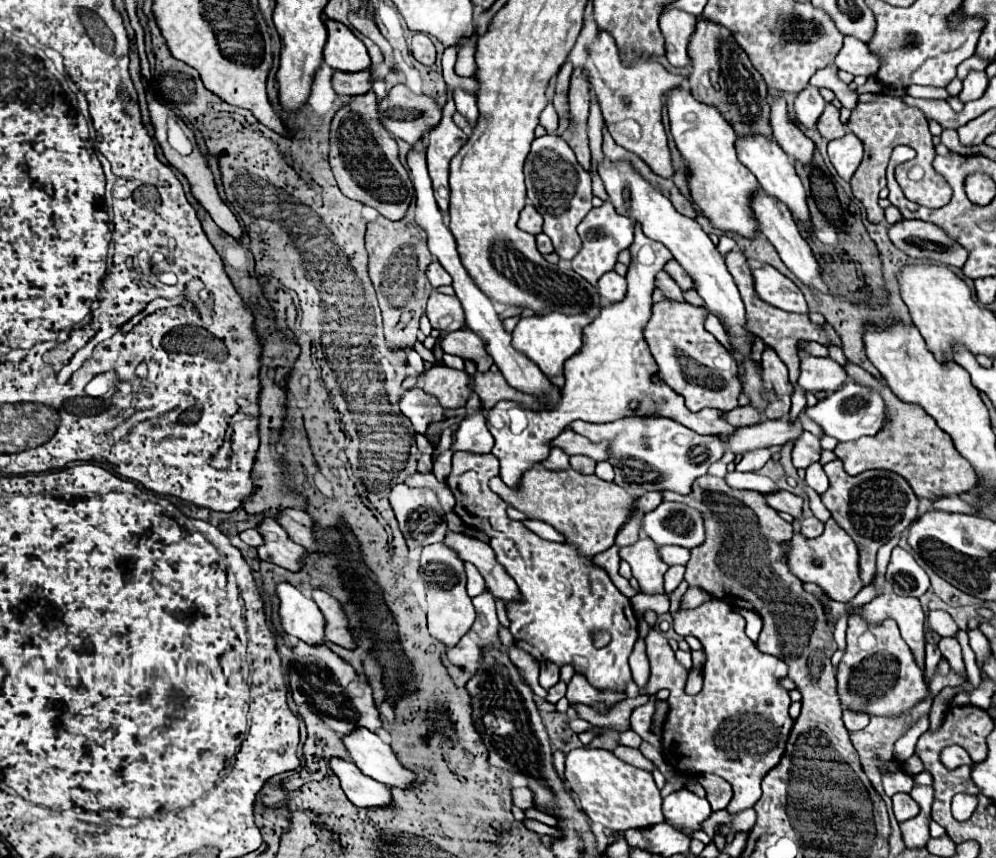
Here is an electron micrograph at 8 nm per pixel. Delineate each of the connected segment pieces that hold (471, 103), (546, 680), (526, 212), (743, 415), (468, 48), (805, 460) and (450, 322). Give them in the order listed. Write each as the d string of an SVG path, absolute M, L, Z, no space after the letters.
M454 90L454 102L456 102L456 110L468 120L468 128L474 128L474 122L478 122L478 106L476 106L476 98L464 90Z
M542 662L540 664L540 686L544 690L550 690L558 680L560 680L560 668L550 662Z
M530 204L524 206L524 210L520 212L518 228L522 228L528 234L534 234L534 236L542 232L542 216L538 214L538 210L534 210L534 206L530 206Z
M736 406L730 412L722 412L726 416L726 422L730 422L732 426L744 426L744 424L754 424L760 422L762 416L756 414L756 410L752 406Z
M476 34L462 36L458 42L458 62L456 62L456 74L460 76L474 76L476 74L476 62L474 62L474 42Z
M802 430L798 440L794 440L792 462L796 468L806 468L808 464L820 460L820 438L808 430Z
M440 292L432 294L428 300L426 314L430 318L432 328L436 330L454 332L454 330L460 330L464 324L464 312L456 296L446 296Z

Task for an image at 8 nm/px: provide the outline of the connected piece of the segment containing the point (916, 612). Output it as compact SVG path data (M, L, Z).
M884 592L882 596L874 598L872 602L862 604L862 606L856 606L856 608L850 608L848 604L842 604L842 602L834 602L830 596L828 596L826 602L830 602L830 614L834 614L834 622L836 622L838 618L842 618L842 616L854 616L854 614L858 614L860 618L864 618L864 620L870 622L870 624L882 624L882 622L888 620L888 618L896 620L904 642L910 646L910 650L912 650L912 654L914 654L914 658L916 658L916 664L918 664L920 668L924 668L924 654L926 654L926 652L924 652L924 648L926 648L924 618L926 618L926 614L924 614L924 610L922 610L918 598L906 598L906 596L898 596L898 594L894 594L894 592Z

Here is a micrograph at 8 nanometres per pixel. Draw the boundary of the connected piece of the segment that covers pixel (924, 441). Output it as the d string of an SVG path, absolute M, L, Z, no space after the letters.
M850 360L846 362L844 370L850 380L862 386L876 388L886 402L886 414L890 414L890 418L886 418L886 426L882 426L878 434L860 438L856 442L844 442L834 448L834 454L844 462L844 470L848 474L854 476L868 468L892 470L910 482L918 498L928 500L948 494L962 494L974 488L976 484L974 468L966 458L958 454L958 450L954 450L954 442L950 442L950 436L938 428L938 424L934 422L934 418L930 418L930 414L926 414L920 406L898 400L898 396L890 390L890 386L884 386L870 372L852 364Z

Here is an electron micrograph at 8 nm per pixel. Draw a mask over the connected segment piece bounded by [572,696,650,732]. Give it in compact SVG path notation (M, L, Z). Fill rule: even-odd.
M648 696L626 698L608 712L608 714L592 712L592 708L583 704L575 704L572 707L577 711L580 718L588 720L594 726L602 726L602 728L624 732L624 730L630 728L630 712L632 712L632 708L646 704L648 700L650 700Z

